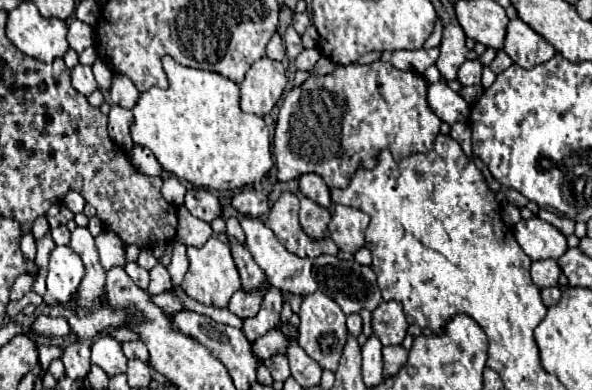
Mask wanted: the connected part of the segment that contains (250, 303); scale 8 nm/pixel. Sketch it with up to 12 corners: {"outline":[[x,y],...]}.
{"outline":[[268,287],[238,289],[228,309],[240,319],[260,311]]}

